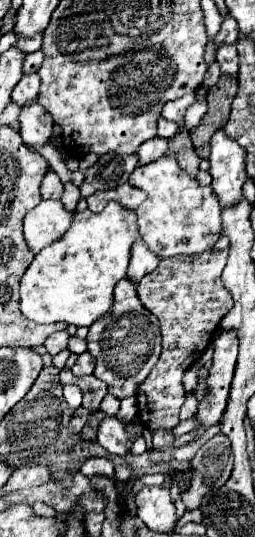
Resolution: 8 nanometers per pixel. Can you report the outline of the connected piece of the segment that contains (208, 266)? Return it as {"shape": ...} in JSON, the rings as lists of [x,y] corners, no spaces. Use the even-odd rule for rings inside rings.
{"shape":[[[219,237],[215,249],[207,253],[199,253],[195,257],[161,259],[159,267],[137,283],[137,297],[143,307],[159,319],[163,335],[161,357],[137,391],[139,419],[151,431],[173,429],[179,423],[179,409],[185,401],[181,377],[185,369],[203,355],[215,335],[215,329],[219,327],[219,321],[233,305],[231,293],[221,283],[227,253],[229,241],[227,237]]]}

